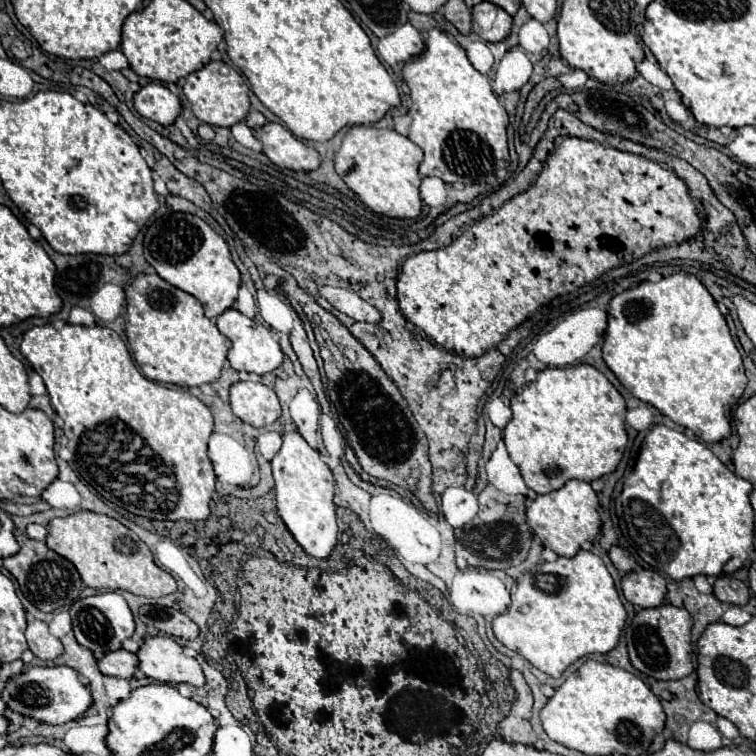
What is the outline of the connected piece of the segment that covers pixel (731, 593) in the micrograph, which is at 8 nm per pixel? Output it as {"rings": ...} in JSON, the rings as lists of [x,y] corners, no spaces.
{"rings":[[[720,575],[716,581],[714,581],[714,595],[720,599],[720,601],[726,601],[726,603],[732,603],[732,605],[746,605],[748,599],[750,599],[750,591],[748,591],[748,585],[734,579],[734,577],[728,577],[728,575]]]}

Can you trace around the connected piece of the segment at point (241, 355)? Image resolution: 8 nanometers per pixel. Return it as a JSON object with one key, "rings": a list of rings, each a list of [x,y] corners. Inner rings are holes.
{"rings":[[[226,309],[222,315],[218,315],[216,327],[220,329],[222,335],[226,335],[232,341],[232,347],[228,351],[228,361],[236,371],[248,371],[248,373],[264,375],[264,373],[270,373],[282,365],[284,353],[280,349],[280,343],[274,335],[274,331],[270,331],[268,327],[248,319],[246,315],[242,315],[236,309]]]}

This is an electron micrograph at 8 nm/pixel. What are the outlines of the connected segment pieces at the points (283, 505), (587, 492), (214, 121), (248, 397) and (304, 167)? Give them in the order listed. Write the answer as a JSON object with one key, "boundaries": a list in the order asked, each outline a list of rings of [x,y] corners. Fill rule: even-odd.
{"boundaries":[[[[288,431],[282,435],[282,439],[284,439],[282,447],[272,459],[278,513],[284,519],[290,533],[294,535],[294,539],[302,545],[302,549],[308,555],[316,559],[328,559],[328,555],[336,547],[338,535],[336,505],[332,501],[334,499],[332,471],[322,461],[320,453],[312,449],[298,431]]],[[[570,479],[562,489],[556,489],[548,495],[538,495],[526,511],[526,523],[540,537],[542,545],[552,549],[562,557],[574,557],[582,543],[594,541],[600,533],[600,515],[598,515],[598,497],[590,483]]],[[[210,61],[208,65],[204,65],[200,71],[190,73],[186,77],[186,85],[184,85],[184,95],[190,101],[192,113],[208,125],[218,125],[218,127],[232,127],[240,121],[246,119],[248,109],[250,109],[250,97],[248,97],[248,83],[246,79],[236,71],[230,69],[226,75],[220,73],[220,69],[224,67],[222,61]]],[[[238,381],[230,387],[232,413],[252,427],[266,427],[280,417],[276,393],[264,383]]],[[[266,123],[260,131],[262,153],[278,167],[292,171],[312,171],[320,167],[316,149],[302,143],[280,123]]]]}

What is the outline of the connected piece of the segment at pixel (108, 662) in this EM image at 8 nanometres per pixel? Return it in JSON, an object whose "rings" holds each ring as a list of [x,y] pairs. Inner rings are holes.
{"rings":[[[114,651],[114,653],[106,653],[100,661],[98,667],[102,669],[104,675],[110,677],[120,677],[120,679],[132,679],[136,669],[138,669],[138,657],[130,651]]]}

